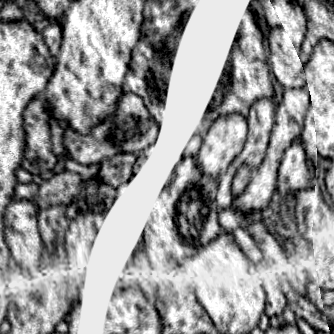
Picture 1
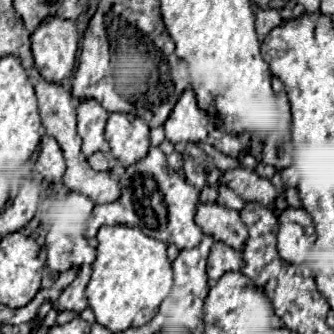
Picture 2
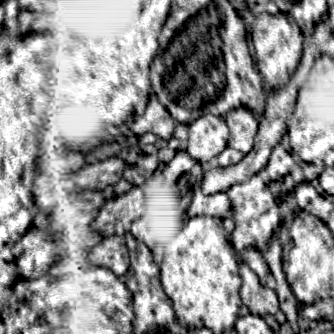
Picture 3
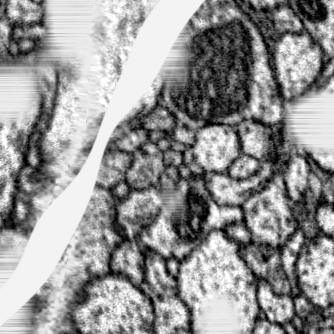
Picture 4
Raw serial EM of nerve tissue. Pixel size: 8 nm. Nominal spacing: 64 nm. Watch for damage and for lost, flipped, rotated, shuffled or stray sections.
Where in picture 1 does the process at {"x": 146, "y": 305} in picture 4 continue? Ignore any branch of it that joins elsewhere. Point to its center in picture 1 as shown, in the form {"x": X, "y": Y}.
{"x": 129, "y": 333}

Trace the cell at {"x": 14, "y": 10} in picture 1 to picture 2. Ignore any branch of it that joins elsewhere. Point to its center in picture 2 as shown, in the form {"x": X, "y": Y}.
{"x": 310, "y": 1}

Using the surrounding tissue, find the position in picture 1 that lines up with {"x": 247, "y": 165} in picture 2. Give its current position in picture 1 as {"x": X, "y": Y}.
{"x": 66, "y": 168}

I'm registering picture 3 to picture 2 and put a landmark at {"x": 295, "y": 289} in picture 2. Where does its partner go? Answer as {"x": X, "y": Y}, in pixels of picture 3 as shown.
{"x": 34, "y": 296}

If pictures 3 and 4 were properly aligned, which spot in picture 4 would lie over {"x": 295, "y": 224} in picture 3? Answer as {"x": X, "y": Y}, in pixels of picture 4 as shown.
{"x": 313, "y": 239}

